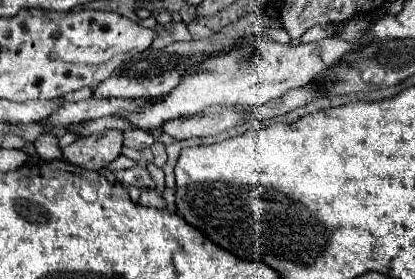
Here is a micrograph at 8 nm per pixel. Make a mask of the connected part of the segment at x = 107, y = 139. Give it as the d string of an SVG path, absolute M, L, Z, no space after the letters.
M106 130L102 134L92 134L74 140L70 146L62 148L64 160L82 166L86 170L106 168L122 150L122 132Z

